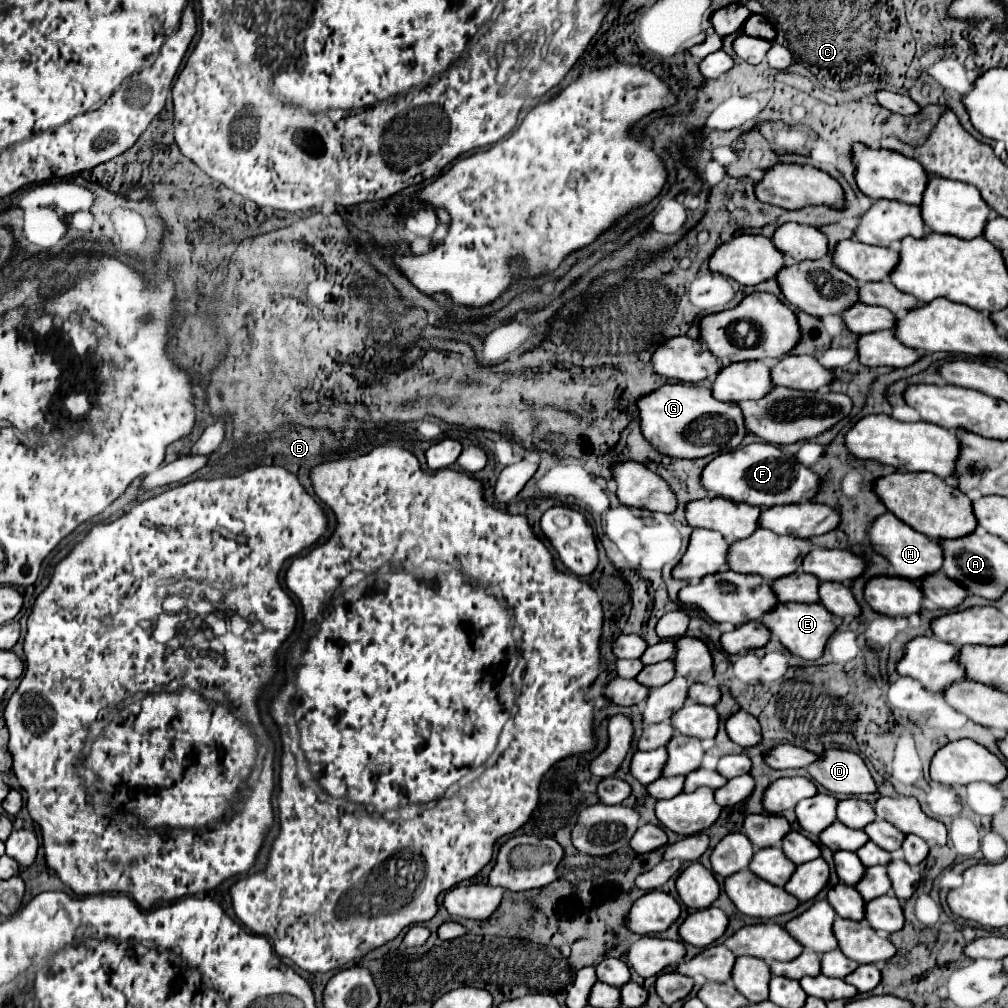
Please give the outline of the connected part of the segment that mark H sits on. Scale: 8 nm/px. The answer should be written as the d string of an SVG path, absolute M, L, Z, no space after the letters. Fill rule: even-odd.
M890 512L878 516L870 524L866 536L868 536L868 542L870 542L872 550L878 552L880 556L884 556L890 562L896 576L914 580L914 578L922 578L922 576L926 576L930 572L942 570L942 550L936 544L936 540L930 540L928 536L912 530L908 524L904 524L902 520L898 520Z

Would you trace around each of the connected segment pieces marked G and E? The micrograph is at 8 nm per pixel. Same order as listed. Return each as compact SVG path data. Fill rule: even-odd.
M684 382L664 384L656 392L636 400L636 408L638 408L638 416L640 416L642 436L652 444L652 448L656 448L660 454L666 454L670 458L702 458L708 454L730 452L746 436L744 420L742 420L742 412L738 408L738 404L720 402L720 400L712 398L708 388L698 388L694 384L684 384ZM704 416L720 416L720 420L724 420L724 436L720 436L720 440L716 440L716 444L712 444L712 448L696 448L702 444L692 444L684 438L686 428Z
M796 602L776 604L776 610L772 608L772 612L764 614L762 624L772 632L774 638L778 638L784 644L784 648L790 654L800 656L800 658L810 660L810 662L822 656L826 640L836 630L832 624L832 614L818 602L816 604L796 604Z

